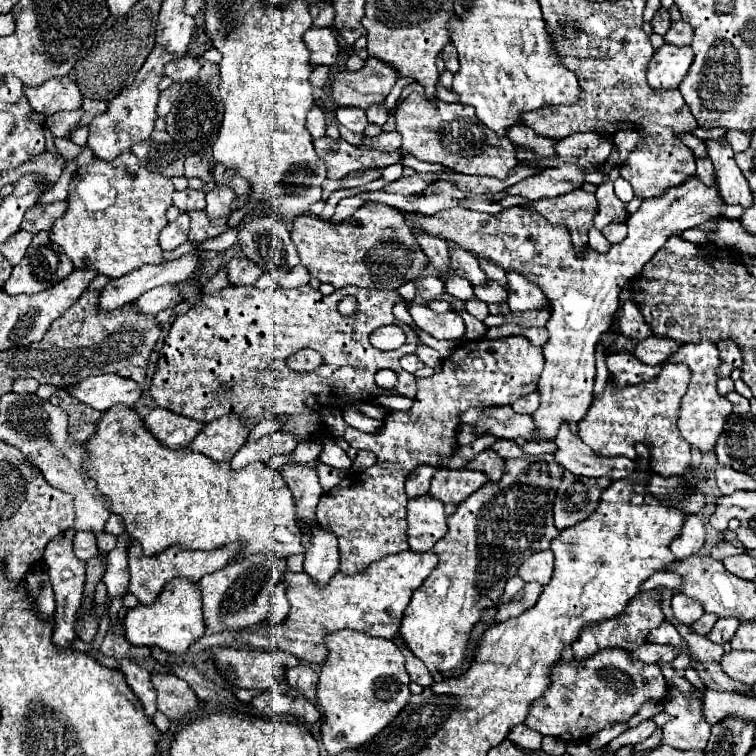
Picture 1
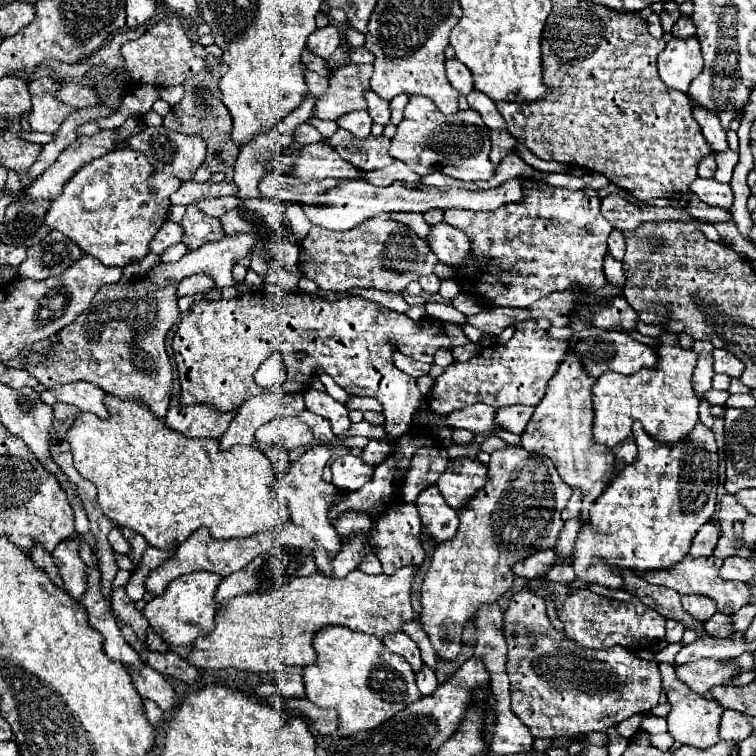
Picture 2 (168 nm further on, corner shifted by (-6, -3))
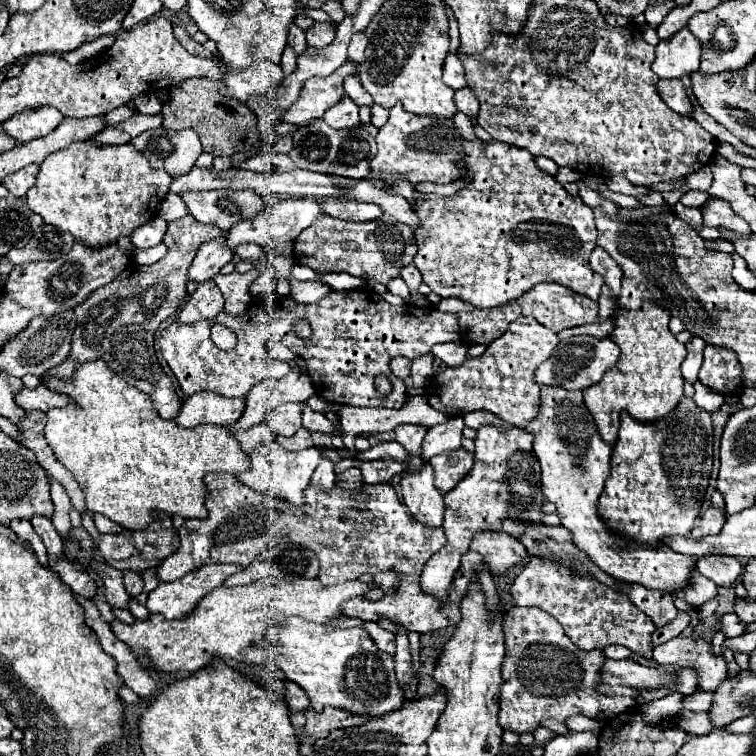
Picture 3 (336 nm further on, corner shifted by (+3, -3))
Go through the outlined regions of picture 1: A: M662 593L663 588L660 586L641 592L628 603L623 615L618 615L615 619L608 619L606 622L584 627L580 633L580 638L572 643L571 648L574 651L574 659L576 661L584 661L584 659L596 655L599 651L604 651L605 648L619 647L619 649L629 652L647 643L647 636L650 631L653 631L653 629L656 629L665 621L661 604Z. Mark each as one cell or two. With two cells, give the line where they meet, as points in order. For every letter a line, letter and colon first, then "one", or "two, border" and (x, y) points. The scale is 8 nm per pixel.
A: one

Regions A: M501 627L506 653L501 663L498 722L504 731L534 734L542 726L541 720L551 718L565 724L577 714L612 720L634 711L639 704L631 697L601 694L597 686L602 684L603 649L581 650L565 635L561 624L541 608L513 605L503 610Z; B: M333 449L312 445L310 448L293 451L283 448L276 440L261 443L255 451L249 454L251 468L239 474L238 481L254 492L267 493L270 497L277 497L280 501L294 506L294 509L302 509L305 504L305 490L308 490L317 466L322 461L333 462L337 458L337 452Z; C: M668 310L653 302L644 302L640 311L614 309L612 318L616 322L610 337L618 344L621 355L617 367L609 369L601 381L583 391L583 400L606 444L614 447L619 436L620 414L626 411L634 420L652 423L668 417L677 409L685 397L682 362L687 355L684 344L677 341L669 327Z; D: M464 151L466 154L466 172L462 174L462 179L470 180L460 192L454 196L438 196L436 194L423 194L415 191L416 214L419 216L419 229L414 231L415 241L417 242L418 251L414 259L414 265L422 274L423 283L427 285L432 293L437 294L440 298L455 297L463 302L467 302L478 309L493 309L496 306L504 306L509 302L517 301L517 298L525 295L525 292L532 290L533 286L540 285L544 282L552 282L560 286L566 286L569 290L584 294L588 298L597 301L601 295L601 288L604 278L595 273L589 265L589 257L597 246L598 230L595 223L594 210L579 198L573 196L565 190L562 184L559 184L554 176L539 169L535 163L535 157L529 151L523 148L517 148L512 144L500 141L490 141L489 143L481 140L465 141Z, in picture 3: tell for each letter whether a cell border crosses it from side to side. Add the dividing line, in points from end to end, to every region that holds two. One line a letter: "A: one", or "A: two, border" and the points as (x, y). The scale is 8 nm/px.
A: one
B: one
C: one
D: one

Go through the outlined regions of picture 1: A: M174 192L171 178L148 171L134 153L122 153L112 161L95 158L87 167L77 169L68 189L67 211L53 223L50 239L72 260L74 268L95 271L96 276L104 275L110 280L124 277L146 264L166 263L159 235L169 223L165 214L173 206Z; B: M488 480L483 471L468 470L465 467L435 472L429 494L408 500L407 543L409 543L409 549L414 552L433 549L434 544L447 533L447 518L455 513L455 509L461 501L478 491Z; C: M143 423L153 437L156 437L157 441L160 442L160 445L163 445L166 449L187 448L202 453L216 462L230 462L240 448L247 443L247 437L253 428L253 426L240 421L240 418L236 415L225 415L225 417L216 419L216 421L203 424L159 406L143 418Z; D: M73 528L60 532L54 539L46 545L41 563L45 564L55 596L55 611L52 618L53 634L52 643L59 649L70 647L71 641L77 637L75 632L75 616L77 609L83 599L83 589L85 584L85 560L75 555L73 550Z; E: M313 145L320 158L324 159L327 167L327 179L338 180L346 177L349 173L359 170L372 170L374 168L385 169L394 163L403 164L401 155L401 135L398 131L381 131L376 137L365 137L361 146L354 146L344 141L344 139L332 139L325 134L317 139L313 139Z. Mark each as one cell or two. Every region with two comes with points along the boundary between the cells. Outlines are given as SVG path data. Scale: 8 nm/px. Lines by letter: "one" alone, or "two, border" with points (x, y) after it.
A: one
B: two, border (429, 494), (443, 504), (444, 514), (447, 517)
C: two, border (204, 424), (188, 444), (188, 447)
D: one
E: two, border (361, 145), (382, 151), (397, 149), (399, 151)

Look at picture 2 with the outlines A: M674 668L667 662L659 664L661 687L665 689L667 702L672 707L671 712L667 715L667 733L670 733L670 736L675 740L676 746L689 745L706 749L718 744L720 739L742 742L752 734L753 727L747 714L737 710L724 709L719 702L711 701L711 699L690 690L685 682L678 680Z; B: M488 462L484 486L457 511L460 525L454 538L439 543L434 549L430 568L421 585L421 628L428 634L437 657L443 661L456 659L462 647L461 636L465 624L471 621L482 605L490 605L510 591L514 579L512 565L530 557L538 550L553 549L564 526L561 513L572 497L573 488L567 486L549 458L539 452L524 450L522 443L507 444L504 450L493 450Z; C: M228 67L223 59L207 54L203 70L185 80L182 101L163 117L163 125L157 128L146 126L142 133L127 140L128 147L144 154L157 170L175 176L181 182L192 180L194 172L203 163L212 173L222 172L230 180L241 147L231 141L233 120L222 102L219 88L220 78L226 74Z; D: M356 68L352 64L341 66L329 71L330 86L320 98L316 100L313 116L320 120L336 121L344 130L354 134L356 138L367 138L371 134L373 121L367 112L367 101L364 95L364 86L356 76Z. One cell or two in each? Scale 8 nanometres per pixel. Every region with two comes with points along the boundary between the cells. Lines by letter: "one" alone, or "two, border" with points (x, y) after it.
A: two, border (724, 709), (718, 726), (720, 738)
B: one
C: two, border (163, 124), (166, 128), (174, 131), (189, 134), (196, 133), (206, 144), (204, 162)
D: two, border (366, 111), (355, 110), (343, 113), (334, 120)

